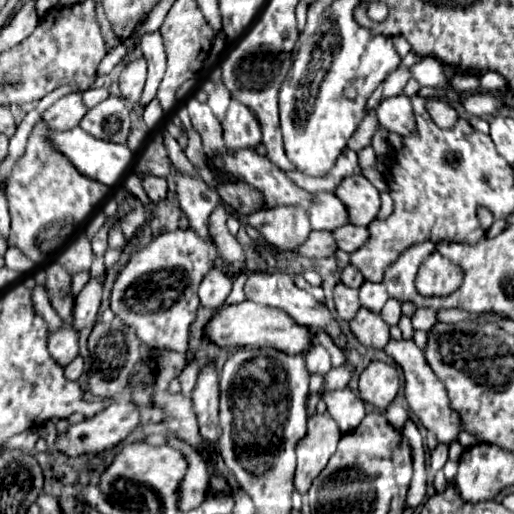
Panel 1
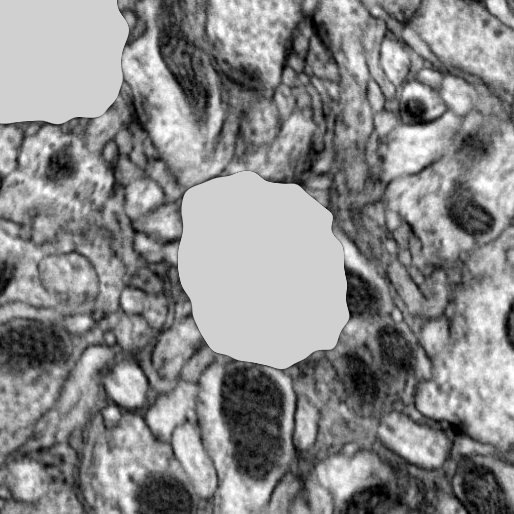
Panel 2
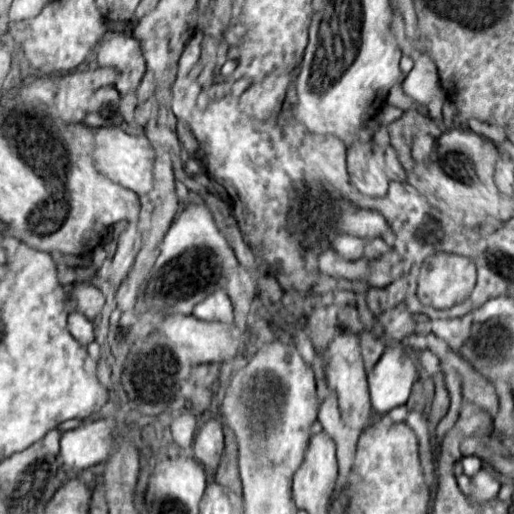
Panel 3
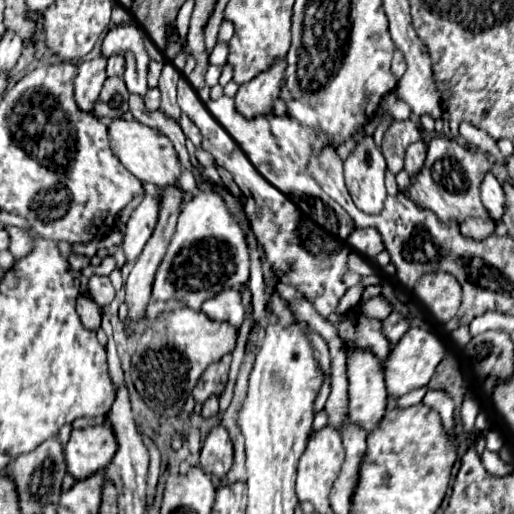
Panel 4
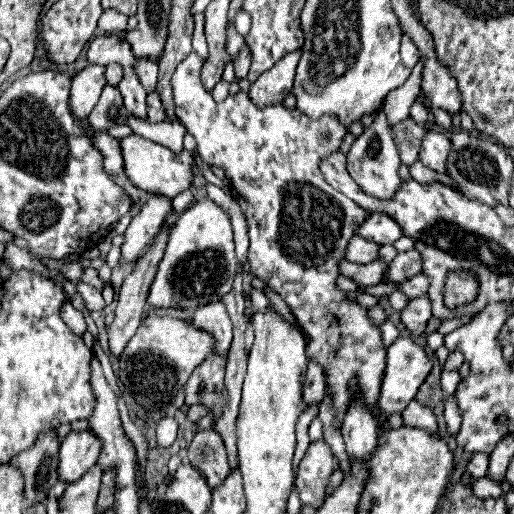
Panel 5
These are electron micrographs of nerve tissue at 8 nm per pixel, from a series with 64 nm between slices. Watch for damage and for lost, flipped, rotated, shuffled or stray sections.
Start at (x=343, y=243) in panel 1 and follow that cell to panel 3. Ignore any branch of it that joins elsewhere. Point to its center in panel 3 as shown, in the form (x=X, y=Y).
(x=377, y=248)

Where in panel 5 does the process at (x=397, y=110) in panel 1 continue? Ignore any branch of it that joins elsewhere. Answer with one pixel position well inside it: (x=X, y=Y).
(x=436, y=148)

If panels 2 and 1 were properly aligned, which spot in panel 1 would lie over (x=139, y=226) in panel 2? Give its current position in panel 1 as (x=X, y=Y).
(x=365, y=219)

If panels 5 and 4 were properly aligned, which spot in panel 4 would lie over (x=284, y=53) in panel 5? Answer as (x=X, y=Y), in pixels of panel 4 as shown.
(x=272, y=51)

